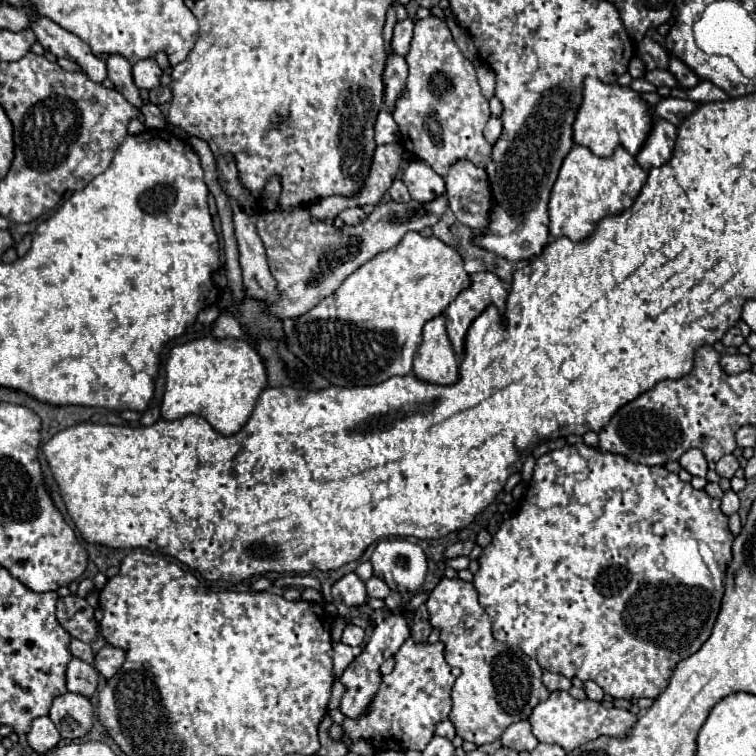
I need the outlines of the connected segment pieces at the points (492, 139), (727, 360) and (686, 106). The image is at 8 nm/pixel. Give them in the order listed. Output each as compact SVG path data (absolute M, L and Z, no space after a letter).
M491 116L491 118L487 120L487 126L485 126L485 138L487 138L487 142L489 142L489 144L495 144L497 138L501 136L501 132L503 132L503 122L501 122L501 118L499 118L499 116Z
M727 354L727 356L721 356L721 366L723 366L723 372L727 374L739 374L743 370L749 370L751 362L743 354Z
M665 98L659 104L651 106L651 116L655 118L665 118L671 124L679 126L683 122L683 118L687 118L693 110L697 108L695 102L689 100L679 100L679 98Z

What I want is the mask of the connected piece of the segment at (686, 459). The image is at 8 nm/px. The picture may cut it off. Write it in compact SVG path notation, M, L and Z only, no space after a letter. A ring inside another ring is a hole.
M691 448L687 450L681 458L679 458L679 464L691 472L693 476L705 476L707 474L707 460L703 456L703 452L699 448Z

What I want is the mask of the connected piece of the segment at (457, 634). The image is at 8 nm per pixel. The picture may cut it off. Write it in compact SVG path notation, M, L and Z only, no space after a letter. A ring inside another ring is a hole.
M443 578L429 594L427 610L429 622L441 630L441 640L445 640L447 662L461 668L461 676L453 686L453 710L449 714L457 736L477 746L491 744L501 738L509 724L527 720L531 710L549 698L549 690L541 682L541 666L523 650L493 638L491 618L479 604L473 584L459 578Z

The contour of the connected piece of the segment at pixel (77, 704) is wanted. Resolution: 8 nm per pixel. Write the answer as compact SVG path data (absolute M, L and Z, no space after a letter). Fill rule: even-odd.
M67 692L55 698L49 718L53 720L55 728L65 740L77 740L77 738L83 738L91 730L93 706L89 698Z

